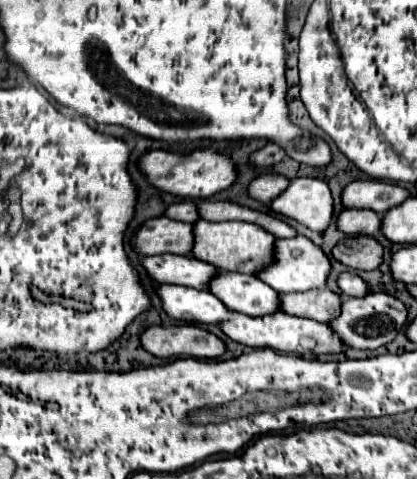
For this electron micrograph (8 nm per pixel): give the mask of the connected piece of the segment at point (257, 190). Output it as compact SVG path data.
M265 173L255 177L255 181L251 181L249 185L249 195L253 199L259 199L261 203L271 203L277 195L281 195L287 187L289 187L289 179L277 173Z

